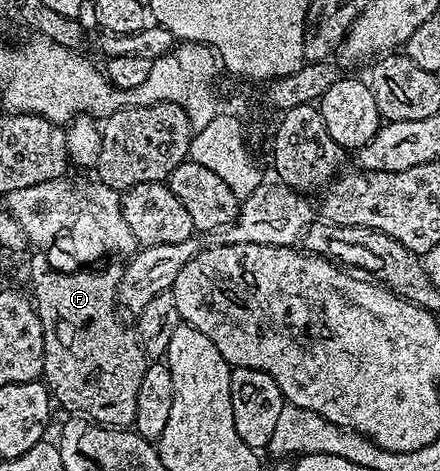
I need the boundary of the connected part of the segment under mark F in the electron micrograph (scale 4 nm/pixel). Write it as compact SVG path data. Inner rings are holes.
M40 254L34 256L32 269L28 272L29 278L32 279L30 296L42 322L44 335L42 380L48 385L53 401L57 405L61 404L68 414L79 413L81 417L91 420L94 424L102 424L106 428L131 429L138 408L138 386L142 382L142 374L148 368L149 361L136 341L135 331L120 321L116 287L120 285L121 269L117 267L104 268L101 272L92 272L96 270L56 272L44 256ZM80 344L88 344L81 356Z

